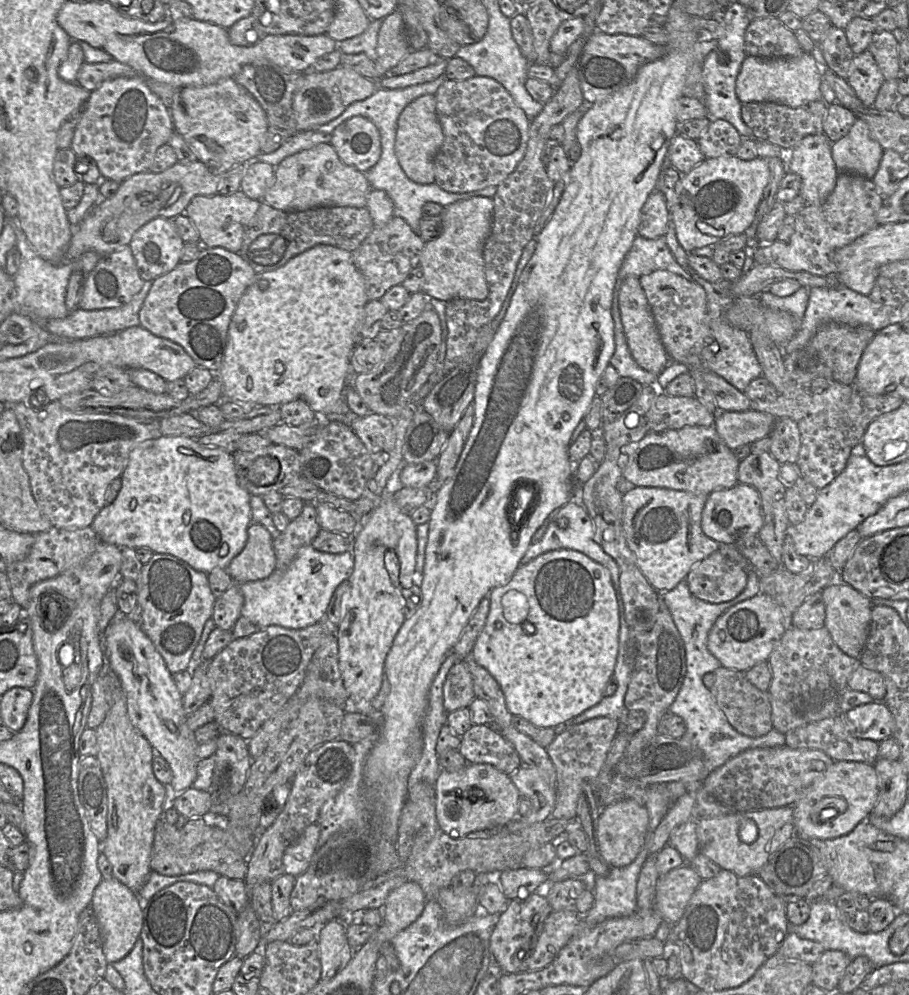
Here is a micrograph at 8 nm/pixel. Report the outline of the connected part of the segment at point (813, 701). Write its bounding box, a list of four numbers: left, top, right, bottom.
[768,625,858,734]

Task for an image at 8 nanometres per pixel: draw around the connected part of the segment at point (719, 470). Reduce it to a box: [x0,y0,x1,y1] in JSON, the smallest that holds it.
[623,426,740,495]

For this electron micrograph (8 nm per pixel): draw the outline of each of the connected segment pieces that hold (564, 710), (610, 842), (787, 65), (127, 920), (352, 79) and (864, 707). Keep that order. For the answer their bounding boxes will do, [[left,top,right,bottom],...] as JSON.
[[471,548,620,730],[597,799,648,867],[736,52,823,108],[92,878,143,963],[292,67,378,132],[843,701,893,742]]

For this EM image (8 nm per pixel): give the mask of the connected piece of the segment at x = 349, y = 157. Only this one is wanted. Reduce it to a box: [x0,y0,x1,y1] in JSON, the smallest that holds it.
[330,116,381,173]

